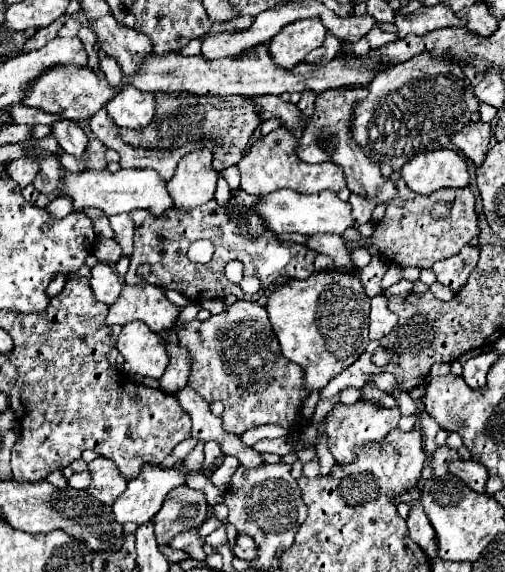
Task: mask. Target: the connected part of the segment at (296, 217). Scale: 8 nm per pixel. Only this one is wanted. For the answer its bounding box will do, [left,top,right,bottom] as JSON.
[257,189,353,235]

